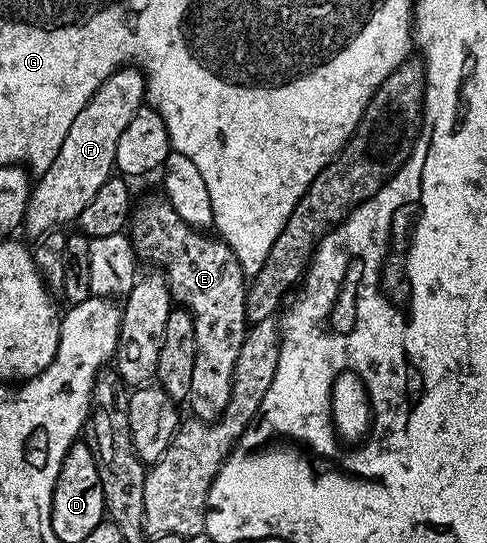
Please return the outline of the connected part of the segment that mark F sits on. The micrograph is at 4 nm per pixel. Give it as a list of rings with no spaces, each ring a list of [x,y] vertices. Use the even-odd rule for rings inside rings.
[[[135,66],[116,69],[110,78],[102,82],[102,86],[98,86],[88,105],[81,110],[78,118],[74,118],[70,130],[66,130],[62,150],[58,150],[54,162],[50,162],[50,170],[39,173],[32,185],[23,223],[23,227],[28,228],[29,237],[35,238],[52,228],[60,228],[67,220],[75,221],[82,214],[82,209],[90,198],[94,198],[102,182],[113,176],[118,138],[122,138],[122,130],[126,130],[130,118],[134,118],[145,100],[144,73]]]

